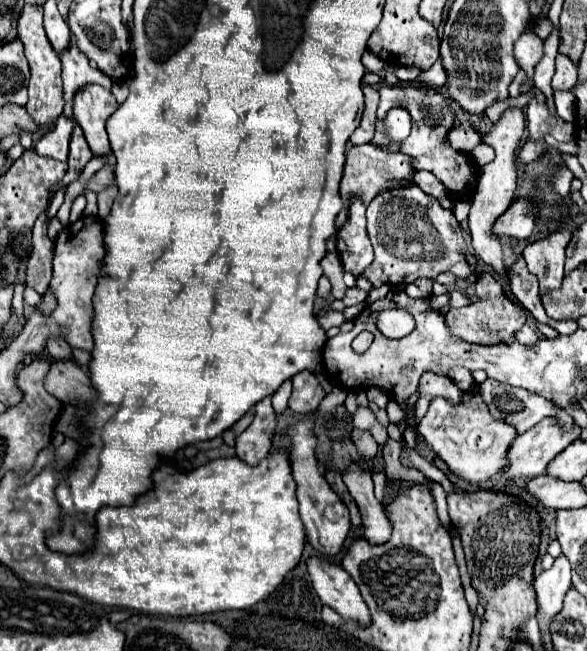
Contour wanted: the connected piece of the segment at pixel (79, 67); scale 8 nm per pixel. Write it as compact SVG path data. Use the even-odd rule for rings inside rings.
M71 34L71 42L67 46L67 50L61 54L61 64L63 64L63 88L65 88L65 110L63 116L73 116L71 108L73 108L73 92L77 88L83 88L89 82L101 84L103 88L111 88L111 78L105 76L103 72L95 70L89 66L87 56L79 50L77 46L77 38Z

